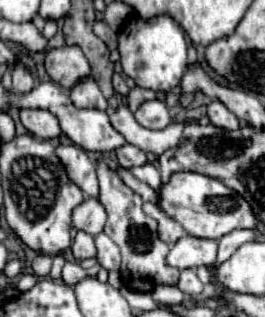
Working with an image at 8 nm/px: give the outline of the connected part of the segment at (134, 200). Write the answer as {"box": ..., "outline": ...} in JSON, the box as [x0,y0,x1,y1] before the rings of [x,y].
{"box":[96,159,180,291],"outline":[[[96,159],[96,173],[100,179],[100,203],[106,207],[108,221],[104,227],[104,233],[120,247],[122,251],[122,283],[134,291],[152,291],[154,287],[168,283],[176,285],[178,283],[180,271],[172,269],[166,265],[166,256],[170,247],[158,239],[156,231],[156,219],[144,213],[142,209],[142,197],[132,191],[116,171],[108,167],[104,159]]]}

